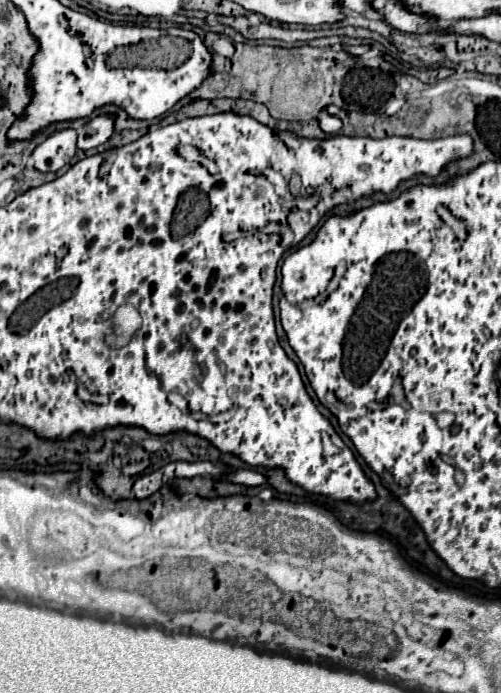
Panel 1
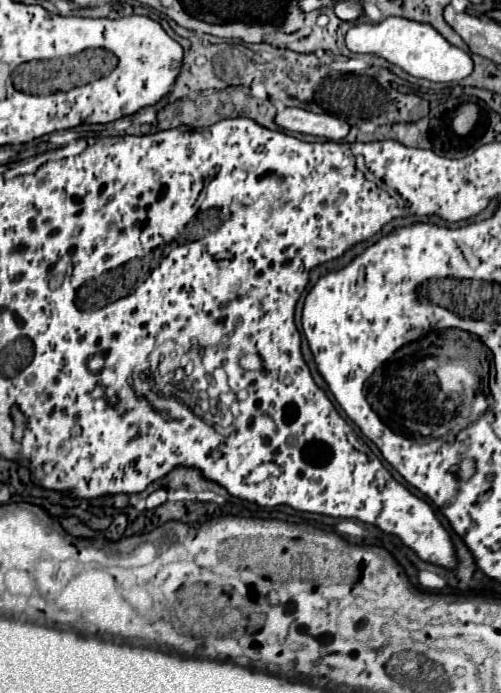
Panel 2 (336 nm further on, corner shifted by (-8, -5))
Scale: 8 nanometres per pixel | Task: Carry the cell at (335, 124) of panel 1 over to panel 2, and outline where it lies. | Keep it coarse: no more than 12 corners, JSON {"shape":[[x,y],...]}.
{"shape":[[281,109],[275,123],[287,131],[343,141],[349,125],[327,113]]}

